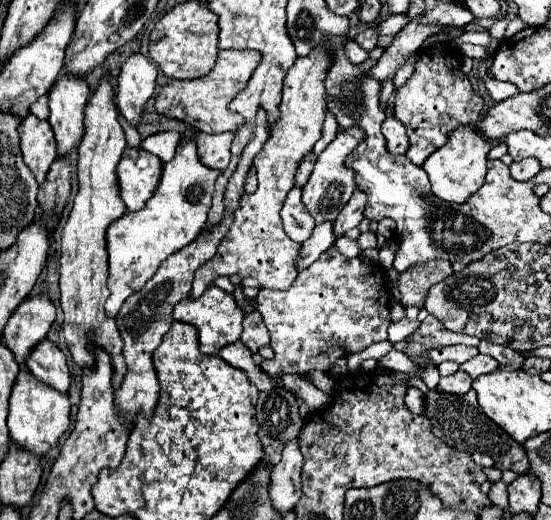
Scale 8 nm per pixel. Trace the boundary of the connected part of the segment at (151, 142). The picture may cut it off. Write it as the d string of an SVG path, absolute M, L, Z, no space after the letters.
M162 131L162 133L154 133L150 137L146 137L142 141L142 147L150 153L154 153L156 157L160 157L162 161L170 161L176 153L176 145L180 141L180 133L178 131Z

